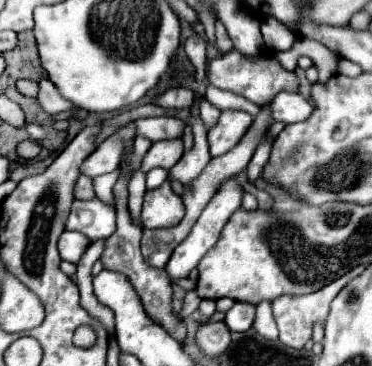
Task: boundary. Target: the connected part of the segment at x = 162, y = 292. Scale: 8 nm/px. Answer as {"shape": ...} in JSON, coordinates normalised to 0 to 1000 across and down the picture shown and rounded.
{"shape":[[[325,478],[315,505],[309,505],[309,549],[315,549],[315,631],[288,653],[282,664],[282,686],[272,697],[272,713],[277,713],[277,730],[282,735],[298,735],[298,740],[320,740],[320,746],[336,746],[352,768],[352,779],[363,784],[379,828],[384,828],[384,844],[390,855],[406,866],[406,872],[422,872],[438,899],[465,921],[476,926],[481,937],[492,937],[497,926],[497,888],[487,883],[487,872],[470,866],[470,855],[460,850],[460,768],[444,746],[444,735],[411,735],[401,730],[384,702],[379,702],[379,680],[374,680],[374,658],[379,658],[379,626],[358,620],[352,615],[352,598],[347,598],[347,577],[341,577],[341,495],[347,495],[352,478]]]}

